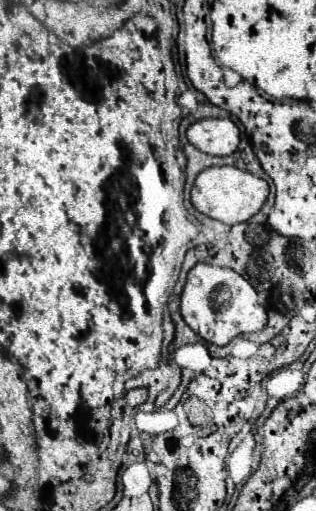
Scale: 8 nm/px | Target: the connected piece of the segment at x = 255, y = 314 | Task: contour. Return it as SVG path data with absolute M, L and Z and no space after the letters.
M198 263L188 273L188 283L182 293L180 313L192 331L196 331L204 341L218 347L230 343L238 335L256 333L264 329L268 321L266 309L258 301L258 293L244 277L234 273L232 269L204 265L204 263Z

